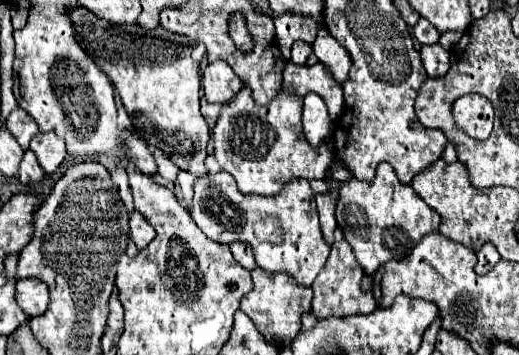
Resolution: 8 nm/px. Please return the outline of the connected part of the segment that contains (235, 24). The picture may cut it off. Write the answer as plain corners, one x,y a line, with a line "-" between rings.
231,16
229,32
231,32
231,38
235,40
235,44
239,44
239,48
243,52
251,50
251,36
247,32
247,26
243,24
243,16

